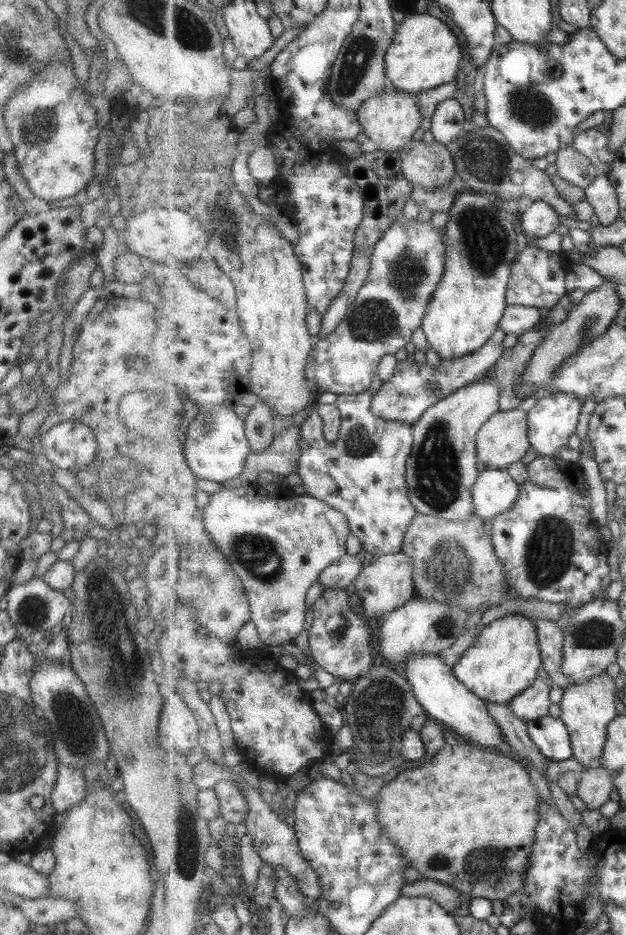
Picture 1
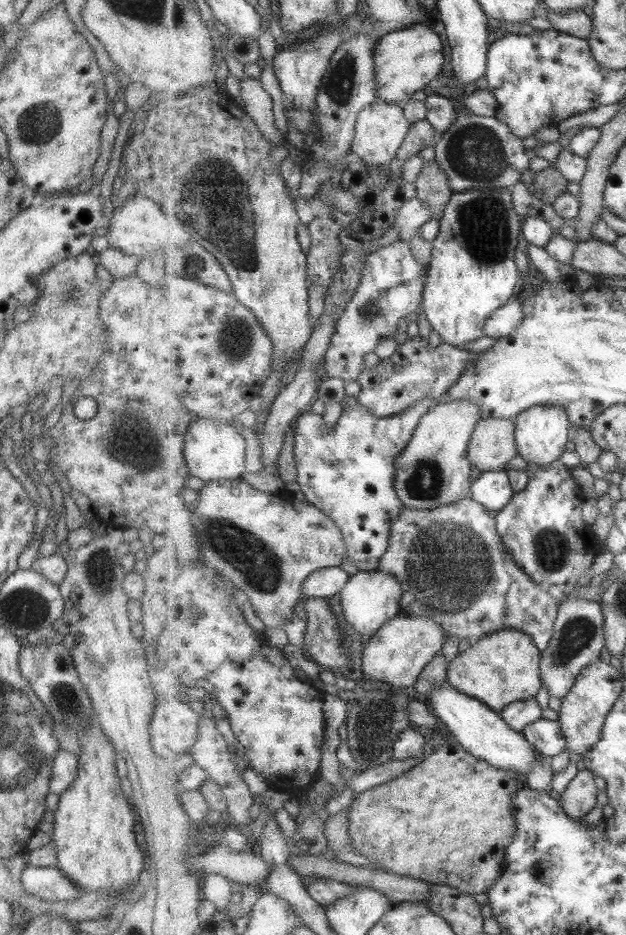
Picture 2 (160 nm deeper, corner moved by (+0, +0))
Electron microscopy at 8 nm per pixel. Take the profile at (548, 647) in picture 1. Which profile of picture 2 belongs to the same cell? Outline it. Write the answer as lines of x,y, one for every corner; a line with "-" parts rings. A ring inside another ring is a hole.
472,496
435,510
403,510
391,524
389,550
381,556
376,570
397,577
397,581
403,585
400,603
404,614
422,616
440,624
447,632
447,638
458,641
469,639
473,644
485,635
514,628
529,634
542,652
549,648
560,613
560,602
517,566
497,530
494,513
475,502

